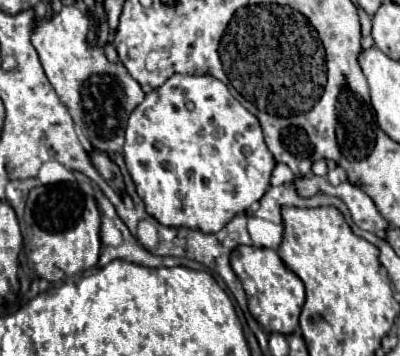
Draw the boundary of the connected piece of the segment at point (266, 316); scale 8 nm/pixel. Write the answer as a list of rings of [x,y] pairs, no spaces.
[[[238,246],[230,254],[230,264],[244,286],[244,292],[248,296],[248,310],[258,320],[258,324],[268,334],[294,332],[294,328],[298,328],[298,316],[304,304],[304,284],[290,268],[284,266],[280,256],[272,248]]]

